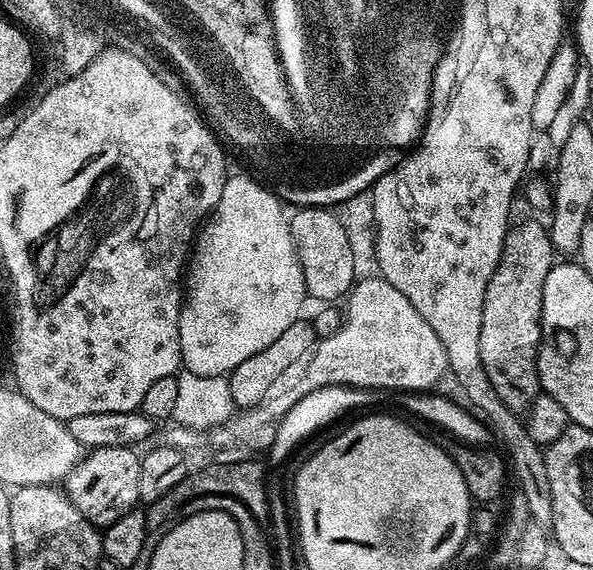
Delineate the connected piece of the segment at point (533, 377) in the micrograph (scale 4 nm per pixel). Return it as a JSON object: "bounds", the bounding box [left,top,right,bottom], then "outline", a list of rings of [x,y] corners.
{"bounds":[480,219,556,417],"outline":[[[534,219],[527,223],[516,223],[506,232],[496,273],[492,273],[488,289],[484,289],[484,313],[480,317],[480,361],[484,365],[484,373],[488,373],[488,381],[492,381],[492,389],[496,389],[496,397],[504,401],[513,415],[522,417],[529,412],[540,393],[538,344],[542,341],[542,297],[544,281],[556,262],[556,252],[549,230],[543,224],[541,227]]]}

